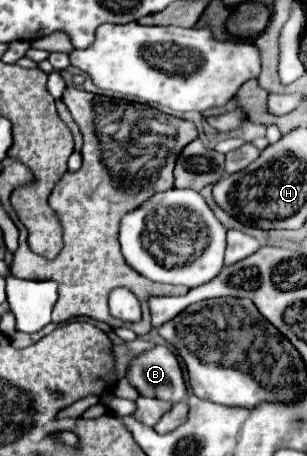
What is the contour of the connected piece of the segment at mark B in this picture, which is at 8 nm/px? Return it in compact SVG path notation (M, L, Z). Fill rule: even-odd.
M155 346L135 358L127 370L127 378L143 396L171 402L181 402L187 398L181 366L167 346Z

